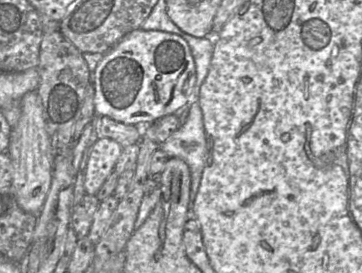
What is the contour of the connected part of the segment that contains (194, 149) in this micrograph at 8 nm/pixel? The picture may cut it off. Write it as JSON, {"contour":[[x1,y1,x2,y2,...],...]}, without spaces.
{"contour":[[192,103,186,109,182,124,160,148,169,158,180,158,188,165,191,173,192,203,200,186,208,152,202,110,198,103]]}

